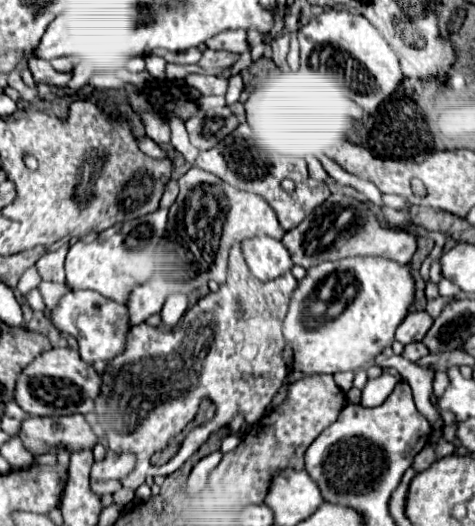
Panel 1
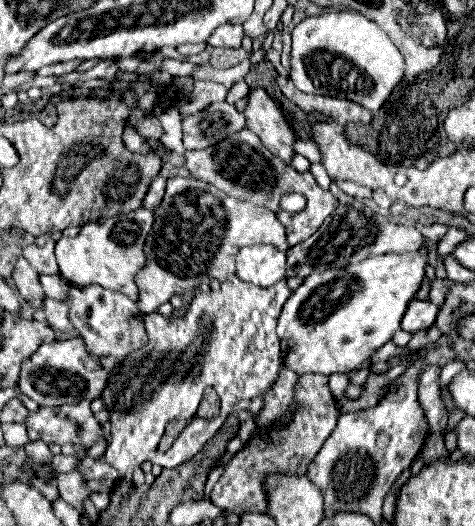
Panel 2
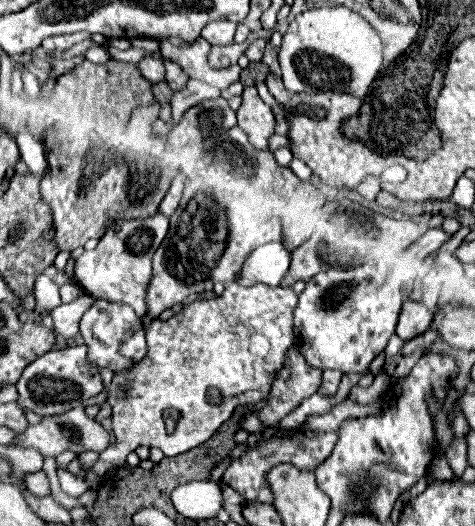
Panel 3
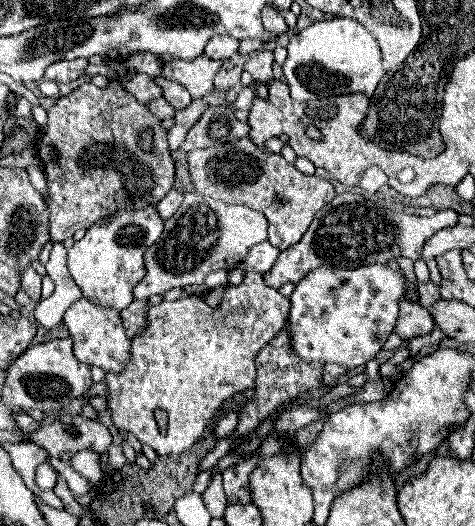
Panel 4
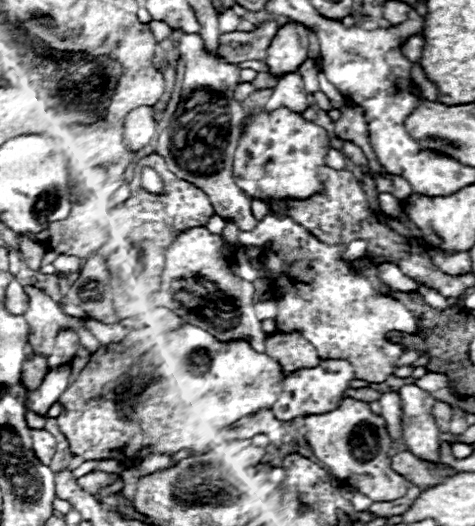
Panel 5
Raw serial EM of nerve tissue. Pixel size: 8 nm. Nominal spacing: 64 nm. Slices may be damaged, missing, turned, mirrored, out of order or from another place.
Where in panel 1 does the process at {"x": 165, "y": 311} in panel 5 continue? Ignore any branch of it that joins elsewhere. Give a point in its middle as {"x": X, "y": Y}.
{"x": 169, "y": 198}

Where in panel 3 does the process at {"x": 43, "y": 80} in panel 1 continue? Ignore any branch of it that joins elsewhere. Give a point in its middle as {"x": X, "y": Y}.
{"x": 99, "y": 55}

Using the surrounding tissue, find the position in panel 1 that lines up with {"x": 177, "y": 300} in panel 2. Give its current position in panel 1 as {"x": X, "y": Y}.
{"x": 173, "y": 306}

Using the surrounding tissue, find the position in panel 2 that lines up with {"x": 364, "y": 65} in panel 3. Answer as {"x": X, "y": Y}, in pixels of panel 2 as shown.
{"x": 376, "y": 72}

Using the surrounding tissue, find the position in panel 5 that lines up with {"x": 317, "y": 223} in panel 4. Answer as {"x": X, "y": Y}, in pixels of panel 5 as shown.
{"x": 187, "y": 176}

